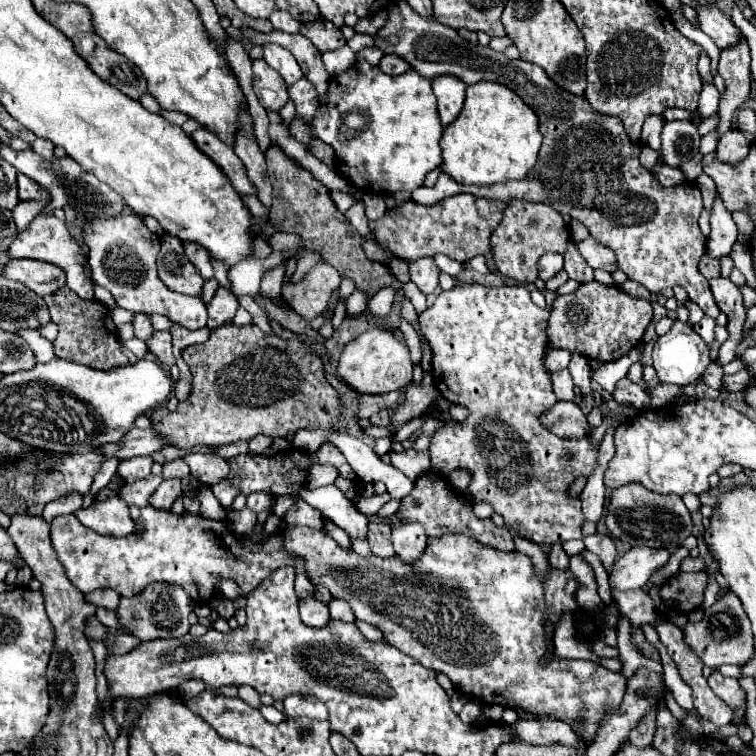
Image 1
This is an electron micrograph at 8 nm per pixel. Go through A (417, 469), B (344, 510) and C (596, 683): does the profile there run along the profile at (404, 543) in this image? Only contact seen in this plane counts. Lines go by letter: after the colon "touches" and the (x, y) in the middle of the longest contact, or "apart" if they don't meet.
A: apart
B: apart
C: touches (413, 562)

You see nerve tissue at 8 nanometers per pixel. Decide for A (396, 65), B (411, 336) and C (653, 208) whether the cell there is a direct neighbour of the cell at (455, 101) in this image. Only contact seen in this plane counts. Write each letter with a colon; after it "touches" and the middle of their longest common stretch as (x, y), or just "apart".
A: apart
B: apart
C: touches (452, 76)

